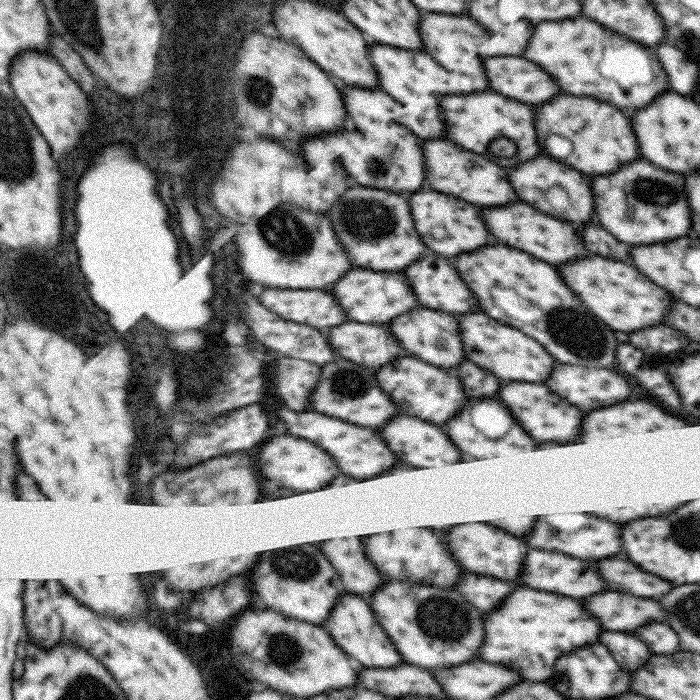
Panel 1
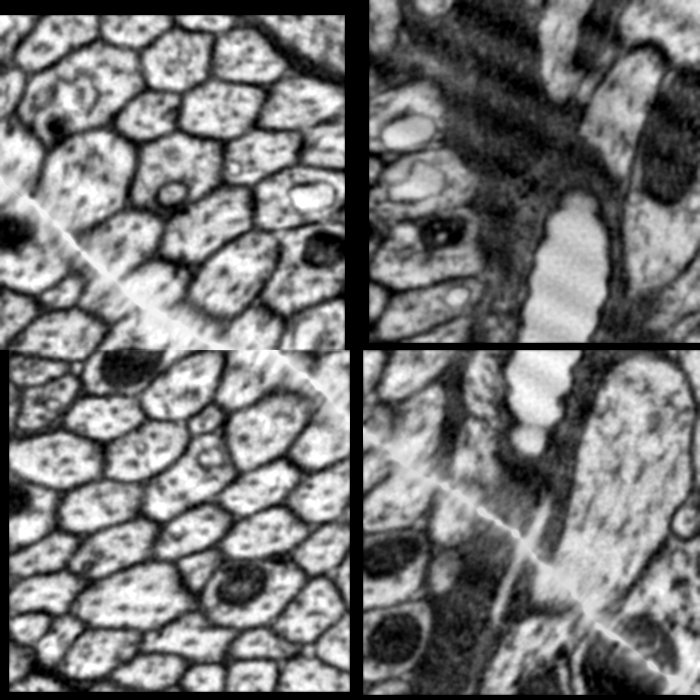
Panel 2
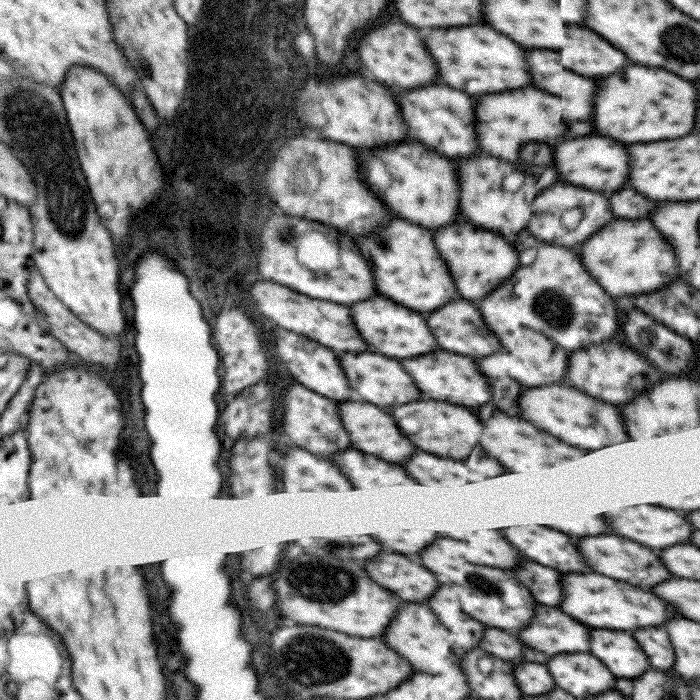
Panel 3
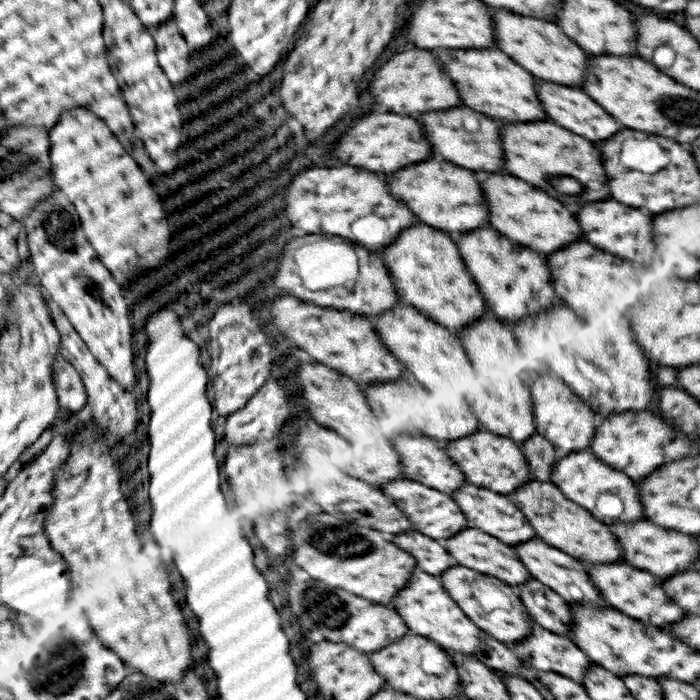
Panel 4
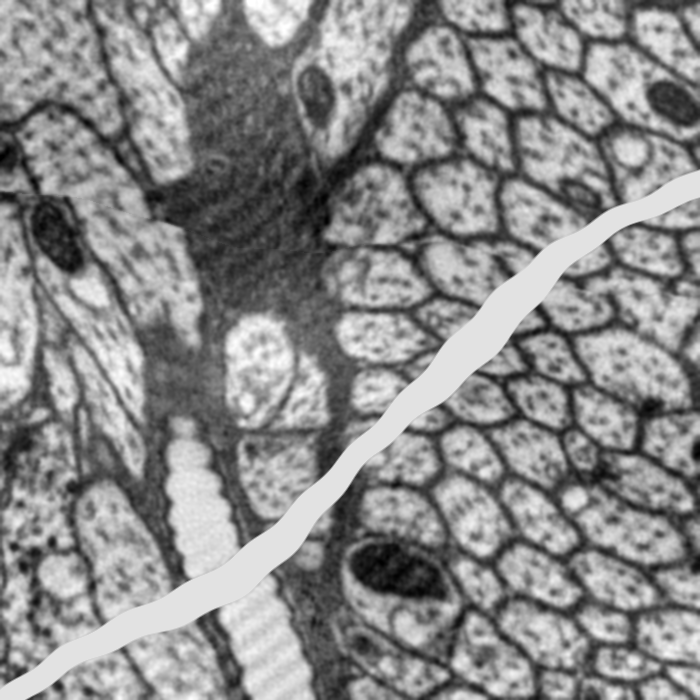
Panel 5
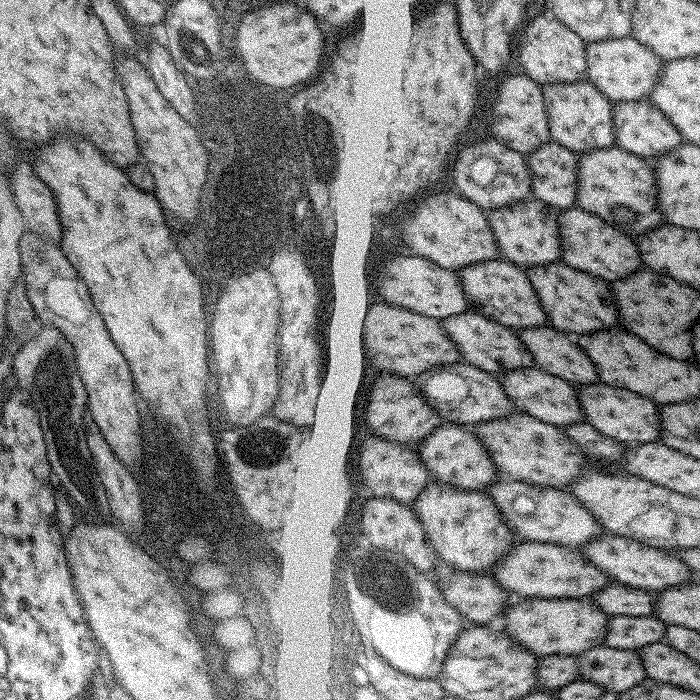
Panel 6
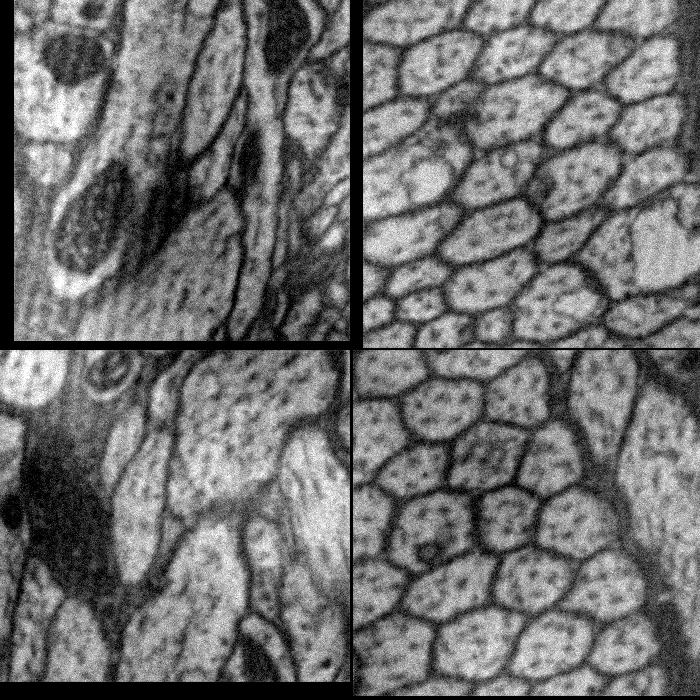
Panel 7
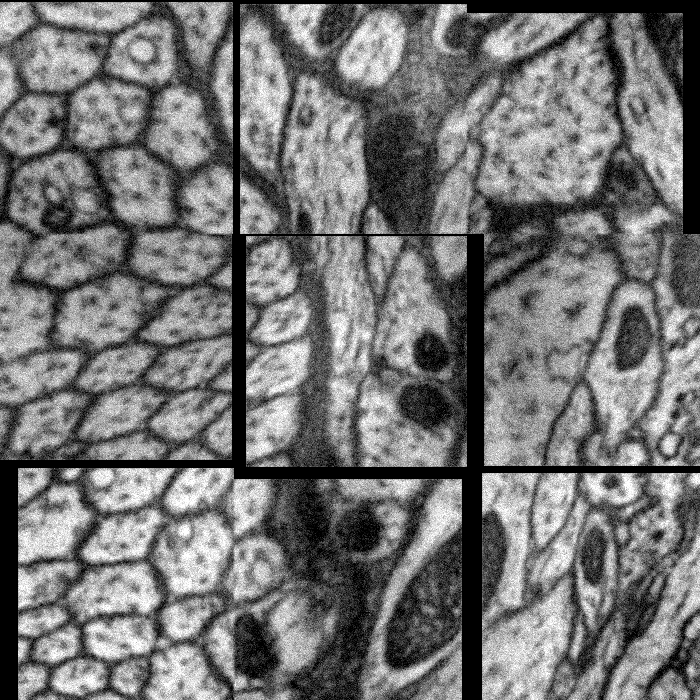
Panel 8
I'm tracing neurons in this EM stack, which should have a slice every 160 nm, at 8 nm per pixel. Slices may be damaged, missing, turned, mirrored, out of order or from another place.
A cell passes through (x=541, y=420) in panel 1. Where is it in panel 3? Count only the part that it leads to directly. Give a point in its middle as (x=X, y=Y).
(x=574, y=420)

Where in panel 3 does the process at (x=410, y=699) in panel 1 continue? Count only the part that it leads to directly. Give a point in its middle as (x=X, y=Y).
(x=499, y=685)

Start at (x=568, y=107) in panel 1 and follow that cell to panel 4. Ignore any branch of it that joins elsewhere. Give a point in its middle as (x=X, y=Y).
(x=677, y=184)

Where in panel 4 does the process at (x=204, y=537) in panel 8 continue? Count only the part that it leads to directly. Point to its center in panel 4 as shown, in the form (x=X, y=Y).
(x=436, y=517)

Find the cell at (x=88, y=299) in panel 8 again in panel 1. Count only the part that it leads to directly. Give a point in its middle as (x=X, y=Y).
(x=430, y=210)

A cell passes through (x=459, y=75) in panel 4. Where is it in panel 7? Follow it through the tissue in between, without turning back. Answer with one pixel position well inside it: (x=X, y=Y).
(x=470, y=469)

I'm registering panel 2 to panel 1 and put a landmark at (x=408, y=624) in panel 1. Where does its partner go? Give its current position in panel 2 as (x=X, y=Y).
(x=291, y=589)

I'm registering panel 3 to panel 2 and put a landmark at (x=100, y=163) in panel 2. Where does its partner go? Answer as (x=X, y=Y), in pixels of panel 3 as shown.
(x=613, y=91)

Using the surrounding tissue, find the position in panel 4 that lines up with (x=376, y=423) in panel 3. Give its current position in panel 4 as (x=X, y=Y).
(x=408, y=447)

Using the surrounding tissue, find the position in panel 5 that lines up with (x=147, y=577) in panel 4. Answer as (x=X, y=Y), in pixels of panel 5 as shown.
(x=152, y=581)

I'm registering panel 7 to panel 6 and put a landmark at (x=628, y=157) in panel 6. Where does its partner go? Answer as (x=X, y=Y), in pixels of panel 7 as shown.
(x=445, y=492)

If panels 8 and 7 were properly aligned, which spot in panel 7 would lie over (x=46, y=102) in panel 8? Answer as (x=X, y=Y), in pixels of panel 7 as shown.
(x=413, y=452)

